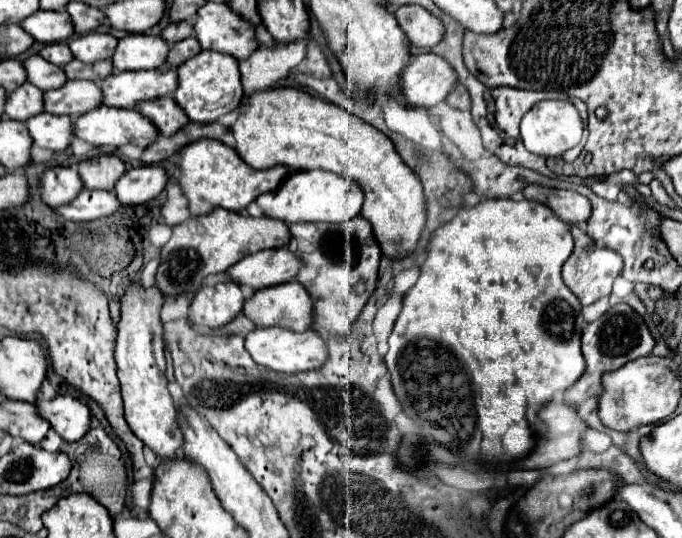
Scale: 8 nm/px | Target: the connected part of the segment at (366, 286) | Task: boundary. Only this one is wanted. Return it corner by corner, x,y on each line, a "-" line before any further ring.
356,216
346,224
290,224
290,232
292,242
288,248
304,262
302,270
296,274
296,282
306,288
314,302
314,320
310,330
326,342
330,338
348,336
378,282
382,250
378,248
372,226
364,218

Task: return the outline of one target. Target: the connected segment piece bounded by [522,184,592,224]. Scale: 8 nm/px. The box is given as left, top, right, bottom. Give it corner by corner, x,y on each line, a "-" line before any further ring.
530,184
524,188
522,192
528,200
534,202
542,202
546,206
550,206
550,210
554,210
554,214
558,214
558,218
562,218
564,222
570,224
584,224
590,218
590,200
578,192
570,192
570,190
556,190
556,188
544,188
538,184

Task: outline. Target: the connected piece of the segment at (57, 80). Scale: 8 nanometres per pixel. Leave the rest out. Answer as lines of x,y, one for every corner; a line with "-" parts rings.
30,56
24,60
24,68
28,74
28,82
38,86
40,90
58,90
58,86
66,84
66,74
62,74
60,66
46,62
40,56

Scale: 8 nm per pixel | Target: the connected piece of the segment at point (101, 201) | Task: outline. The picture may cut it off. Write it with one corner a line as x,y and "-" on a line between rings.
84,188
76,200
66,206
56,208
56,212
72,222
88,222
114,214
122,204
114,192
108,190
88,190

